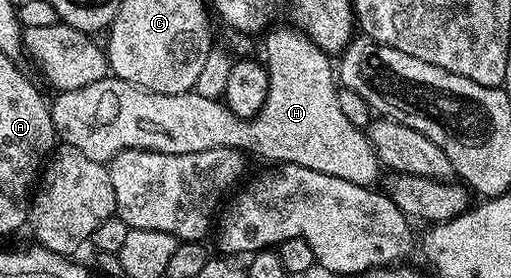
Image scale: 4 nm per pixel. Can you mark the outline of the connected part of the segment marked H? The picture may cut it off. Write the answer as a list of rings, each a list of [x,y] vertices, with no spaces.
[[[291,25],[288,26],[281,30],[269,29],[263,35],[265,44],[272,46],[272,66],[270,65],[266,104],[262,104],[262,108],[253,118],[234,116],[234,112],[230,112],[223,101],[212,101],[193,92],[159,94],[121,78],[109,76],[94,80],[94,84],[86,84],[86,88],[61,90],[55,95],[56,99],[51,99],[50,109],[56,137],[63,145],[78,148],[82,156],[90,156],[90,160],[105,164],[123,150],[185,154],[206,152],[210,148],[230,148],[249,155],[257,154],[260,158],[269,158],[269,163],[272,164],[298,164],[302,168],[314,168],[314,172],[322,172],[326,176],[338,176],[338,180],[350,180],[350,184],[375,187],[382,173],[380,158],[370,144],[367,133],[361,127],[350,124],[338,105],[338,78],[334,73],[333,59],[322,48],[314,45],[305,34]]]

